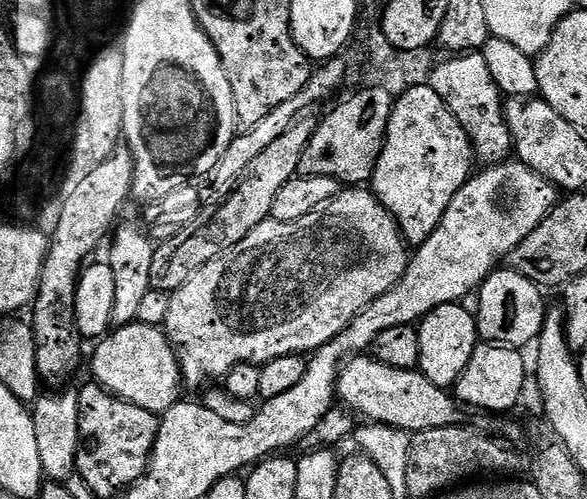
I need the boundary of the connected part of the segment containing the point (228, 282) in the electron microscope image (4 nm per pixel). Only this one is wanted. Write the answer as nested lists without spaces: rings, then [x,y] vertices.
[[[351,186],[340,191],[338,196],[329,201],[326,210],[314,212],[305,218],[297,218],[297,222],[277,222],[270,218],[262,220],[239,245],[232,248],[230,252],[218,256],[213,262],[201,266],[201,270],[197,270],[197,274],[193,274],[193,278],[189,278],[189,282],[185,282],[175,292],[170,293],[168,300],[171,301],[167,304],[165,331],[168,340],[175,348],[176,356],[179,357],[179,371],[183,373],[184,385],[188,389],[190,387],[199,388],[202,384],[207,383],[210,385],[211,376],[225,378],[229,374],[229,370],[233,370],[238,364],[262,366],[268,364],[273,358],[303,356],[317,351],[321,346],[325,346],[325,342],[337,338],[337,334],[341,334],[341,330],[345,330],[345,326],[349,326],[349,322],[353,322],[353,318],[357,318],[357,314],[361,314],[361,310],[365,310],[370,304],[377,302],[377,298],[381,298],[381,294],[393,290],[393,286],[397,286],[397,282],[401,282],[407,269],[408,259],[409,245],[403,239],[402,232],[399,231],[399,223],[392,218],[389,210],[385,210],[385,206],[375,196],[374,191],[364,190],[359,186]]]

